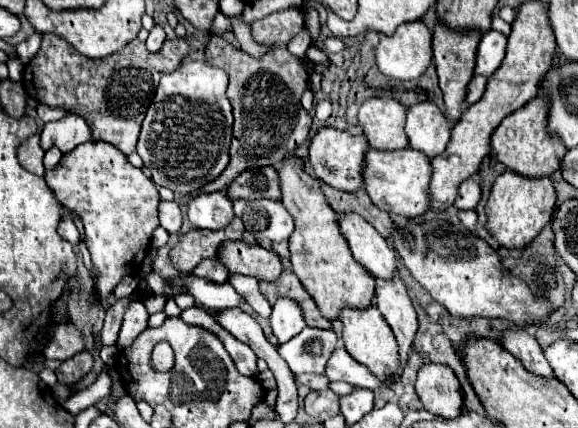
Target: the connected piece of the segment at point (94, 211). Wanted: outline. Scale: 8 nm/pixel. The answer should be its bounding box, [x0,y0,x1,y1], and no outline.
[46,140,160,304]

